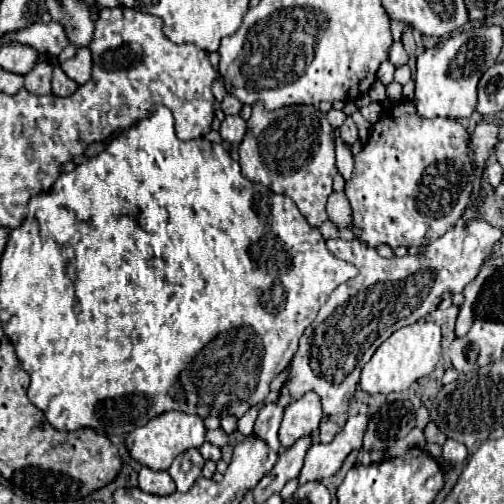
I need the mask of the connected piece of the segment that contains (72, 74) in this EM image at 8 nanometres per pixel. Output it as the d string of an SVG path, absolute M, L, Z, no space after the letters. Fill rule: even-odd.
M88 47L78 49L78 53L72 59L62 63L62 69L78 85L86 83L90 79L90 75L92 75L92 55L90 55L90 49Z

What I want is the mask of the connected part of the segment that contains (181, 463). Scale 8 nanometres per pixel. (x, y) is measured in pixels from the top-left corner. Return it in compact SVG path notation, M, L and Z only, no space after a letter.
M188 449L188 451L180 453L174 459L174 463L168 469L168 473L174 479L178 491L184 493L202 475L202 467L204 467L204 457L200 455L200 451L198 449Z

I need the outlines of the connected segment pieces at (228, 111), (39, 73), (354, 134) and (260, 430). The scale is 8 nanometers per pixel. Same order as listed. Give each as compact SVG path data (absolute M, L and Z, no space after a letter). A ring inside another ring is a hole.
M226 95L224 99L222 99L222 111L224 111L224 115L238 115L240 113L240 109L242 109L242 103L234 97L234 95Z
M38 61L34 69L24 75L24 87L36 95L48 95L52 81L52 65L46 61Z
M346 117L346 121L342 123L342 127L338 131L340 131L340 137L344 139L344 143L348 143L348 145L352 145L358 139L358 129L356 129L352 117Z
M276 403L264 405L258 413L258 419L256 419L256 425L254 425L254 435L264 439L268 445L278 443L276 433L278 433L280 421L282 421L282 413L284 413L284 409L278 407Z

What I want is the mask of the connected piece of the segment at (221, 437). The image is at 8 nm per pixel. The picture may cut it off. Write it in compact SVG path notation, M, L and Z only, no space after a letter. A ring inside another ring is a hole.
M214 429L214 431L208 431L206 441L210 441L216 447L224 447L224 445L228 445L228 435L222 429Z

